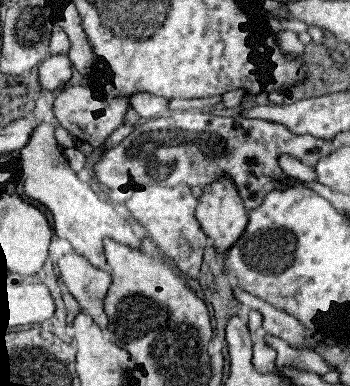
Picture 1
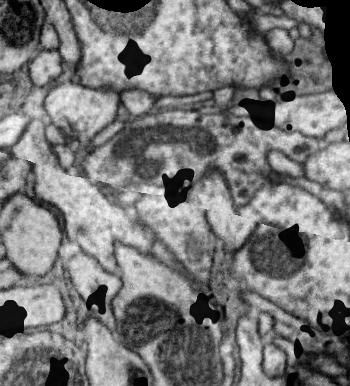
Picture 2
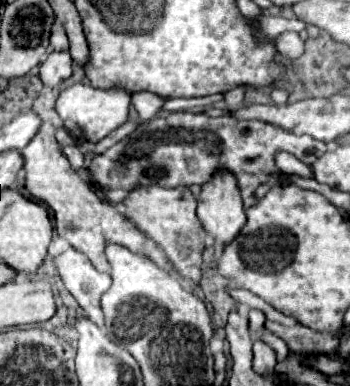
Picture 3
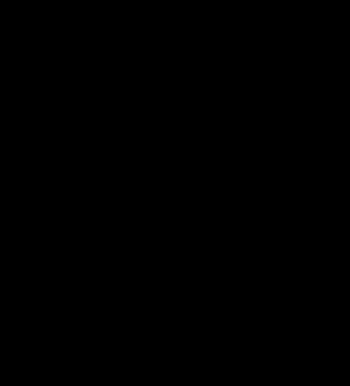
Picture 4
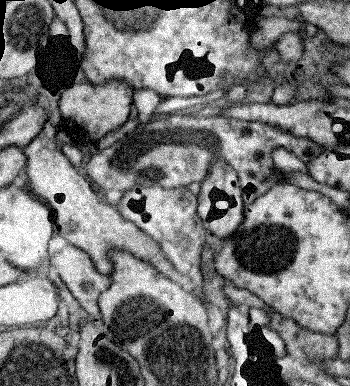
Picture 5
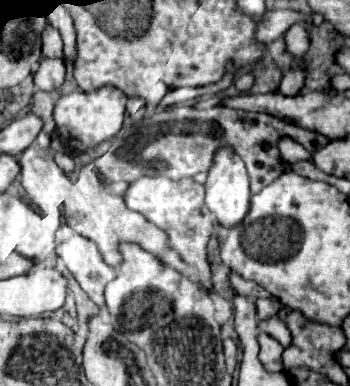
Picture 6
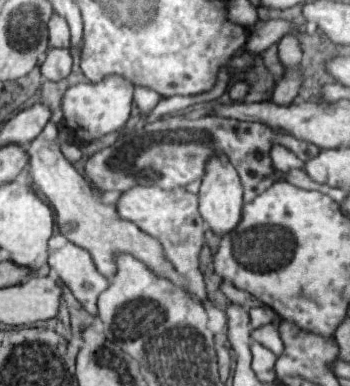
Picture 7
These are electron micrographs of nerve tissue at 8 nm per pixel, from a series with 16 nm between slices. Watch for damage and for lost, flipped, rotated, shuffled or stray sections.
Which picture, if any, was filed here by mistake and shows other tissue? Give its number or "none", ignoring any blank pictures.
none

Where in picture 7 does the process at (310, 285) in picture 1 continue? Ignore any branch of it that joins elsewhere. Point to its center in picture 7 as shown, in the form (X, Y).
(296, 251)

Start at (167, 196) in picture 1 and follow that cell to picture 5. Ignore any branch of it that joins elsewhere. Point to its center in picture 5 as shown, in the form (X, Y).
(169, 216)

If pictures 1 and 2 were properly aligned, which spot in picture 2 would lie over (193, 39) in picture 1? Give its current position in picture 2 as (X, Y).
(183, 36)

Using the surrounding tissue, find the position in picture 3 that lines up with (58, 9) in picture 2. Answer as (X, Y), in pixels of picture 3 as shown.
(68, 12)

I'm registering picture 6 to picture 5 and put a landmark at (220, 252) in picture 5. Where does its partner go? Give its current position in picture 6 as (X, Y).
(227, 243)

